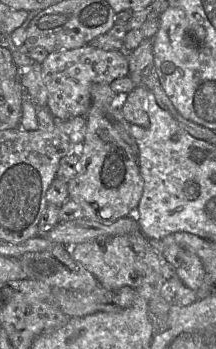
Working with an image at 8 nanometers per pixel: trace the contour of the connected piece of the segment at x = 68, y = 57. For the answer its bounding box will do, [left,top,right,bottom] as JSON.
[41,43,129,121]

